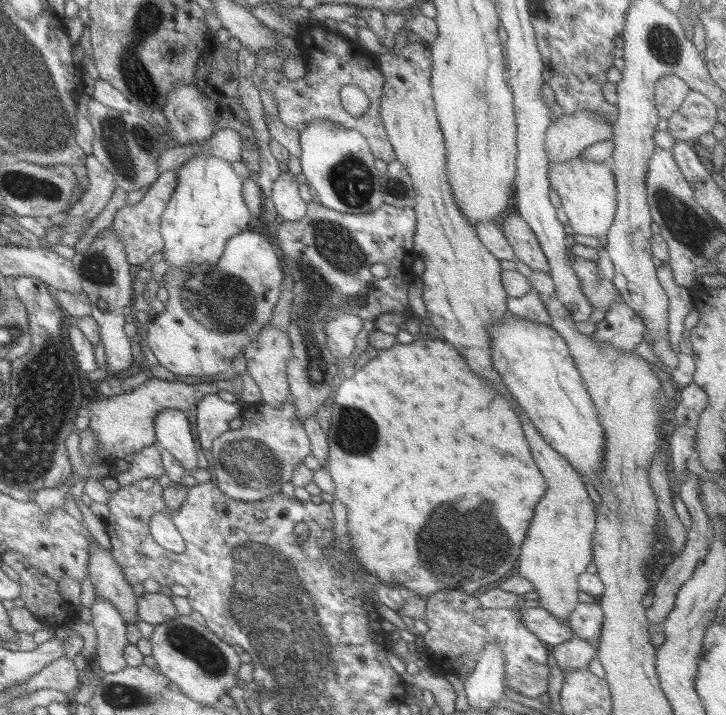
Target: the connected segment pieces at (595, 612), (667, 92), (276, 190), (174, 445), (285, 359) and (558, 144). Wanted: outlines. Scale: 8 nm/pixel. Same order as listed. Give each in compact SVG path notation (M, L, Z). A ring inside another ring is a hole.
M579 602L570 613L568 626L572 628L572 639L580 638L598 648L603 623L603 609L599 604Z
M663 76L655 82L655 107L660 119L667 119L680 108L691 88L679 76Z
M284 171L274 181L270 199L280 222L298 222L307 214L307 203L298 194L300 181Z
M180 409L160 411L154 419L156 444L168 452L182 464L187 474L198 468L196 442L192 436L188 413Z
M270 324L260 330L258 336L249 342L244 350L247 373L259 386L260 403L279 409L288 400L290 390L287 381L287 363L292 359L292 348L287 329Z
M588 110L553 117L546 130L545 144L548 160L570 161L592 144L612 139L612 125L602 115Z

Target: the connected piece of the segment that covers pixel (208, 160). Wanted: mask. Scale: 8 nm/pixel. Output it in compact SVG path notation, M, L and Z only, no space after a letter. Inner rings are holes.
M194 155L176 170L176 189L161 217L161 238L164 260L170 270L189 270L191 266L215 266L225 250L227 241L248 229L250 210L243 197L243 179L228 162L214 155Z

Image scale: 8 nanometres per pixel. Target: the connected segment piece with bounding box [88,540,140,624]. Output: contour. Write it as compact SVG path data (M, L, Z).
M94 540L88 545L88 554L88 574L96 596L110 601L124 617L126 624L137 624L140 620L137 615L136 594L111 551L102 549Z

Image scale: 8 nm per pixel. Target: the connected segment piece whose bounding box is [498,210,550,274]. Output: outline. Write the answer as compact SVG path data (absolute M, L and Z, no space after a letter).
M514 210L498 222L516 258L532 271L547 272L549 265L528 224Z

